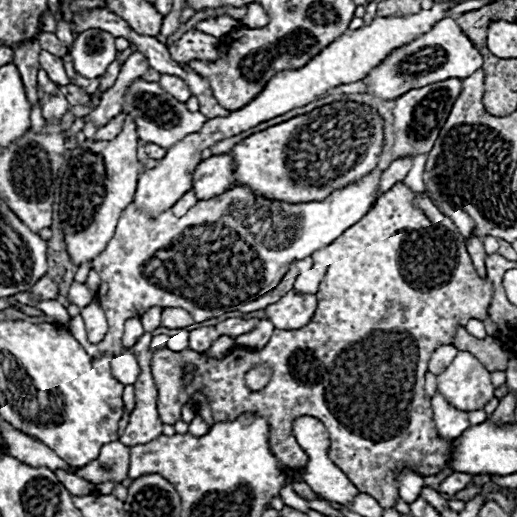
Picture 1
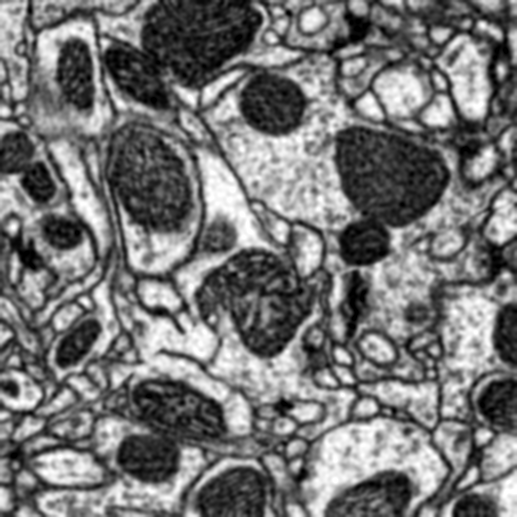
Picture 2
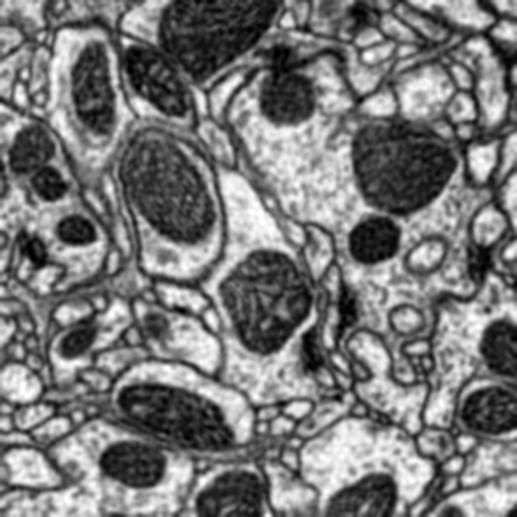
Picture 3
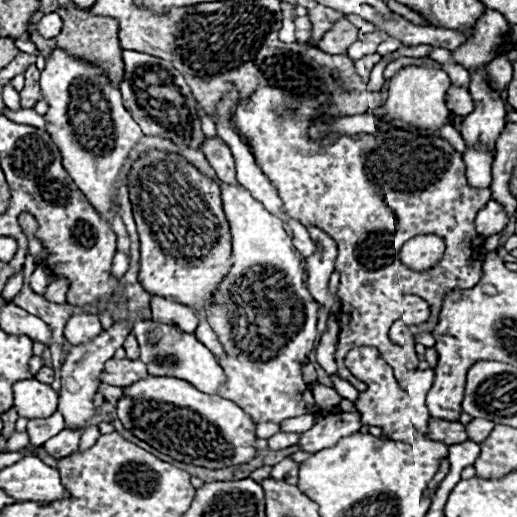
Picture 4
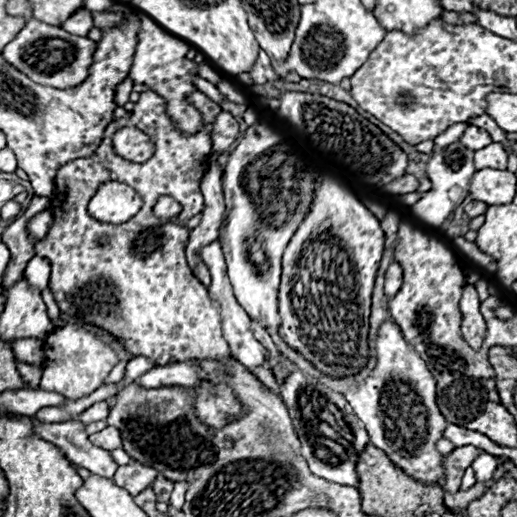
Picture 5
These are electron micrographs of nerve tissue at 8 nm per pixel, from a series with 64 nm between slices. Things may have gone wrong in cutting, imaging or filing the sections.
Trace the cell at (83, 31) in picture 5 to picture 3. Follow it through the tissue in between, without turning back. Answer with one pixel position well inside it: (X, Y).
(466, 443)

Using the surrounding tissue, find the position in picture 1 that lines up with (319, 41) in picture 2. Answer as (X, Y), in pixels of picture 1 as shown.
(499, 294)

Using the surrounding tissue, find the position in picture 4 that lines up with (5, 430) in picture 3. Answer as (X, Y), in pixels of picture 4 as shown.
(19, 445)

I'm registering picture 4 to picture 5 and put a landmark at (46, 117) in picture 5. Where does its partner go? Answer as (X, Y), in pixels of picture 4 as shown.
(500, 329)

